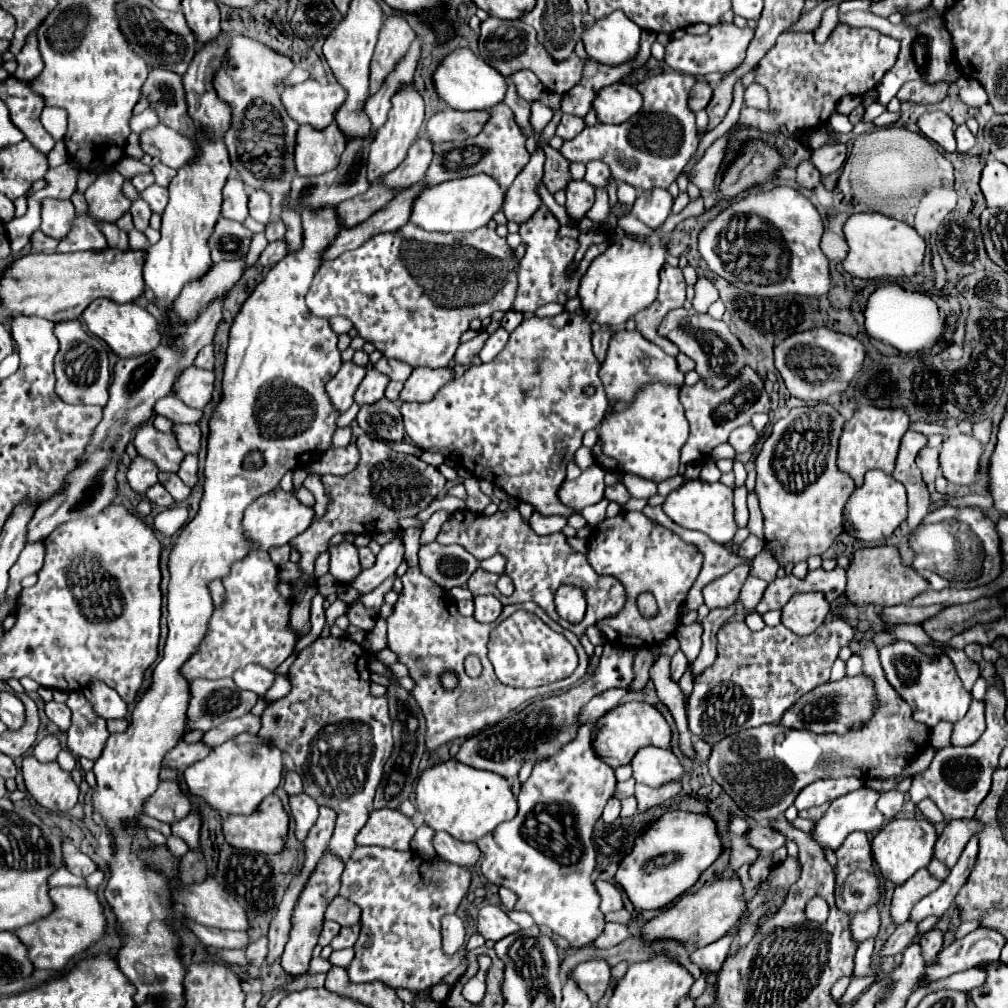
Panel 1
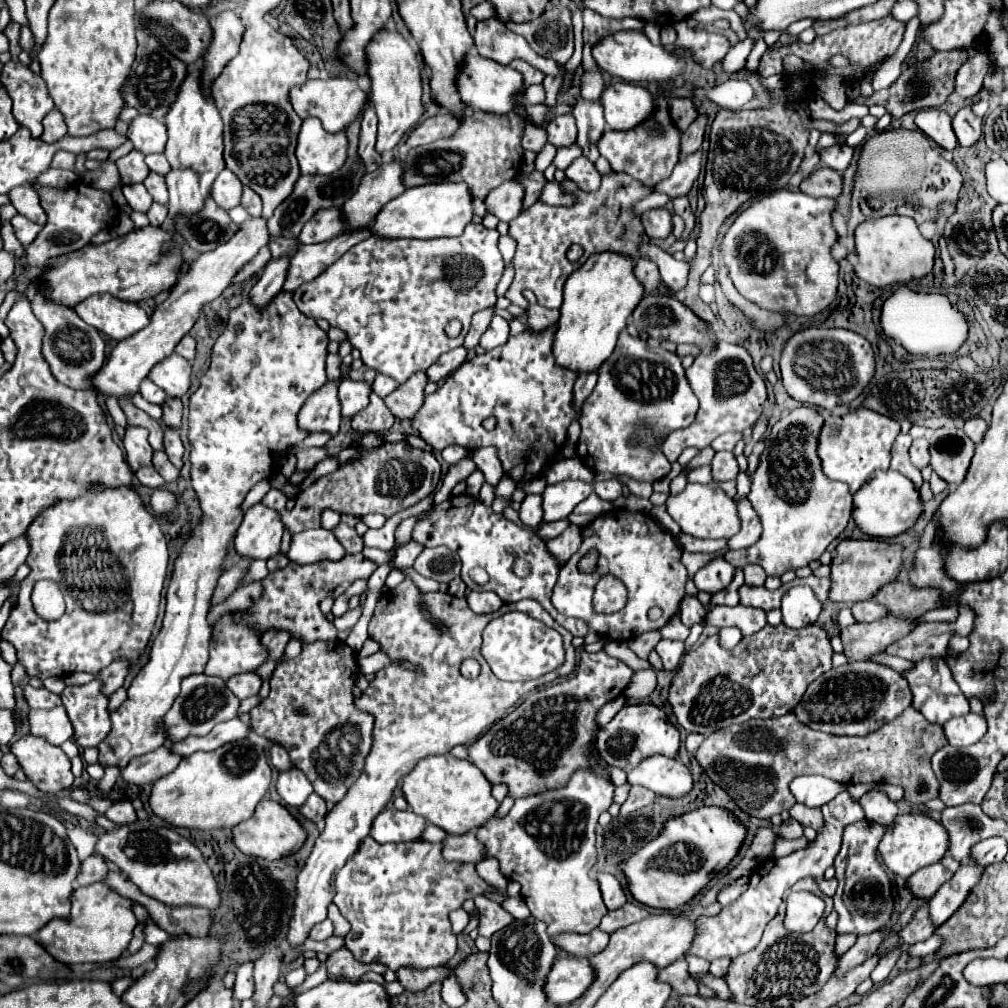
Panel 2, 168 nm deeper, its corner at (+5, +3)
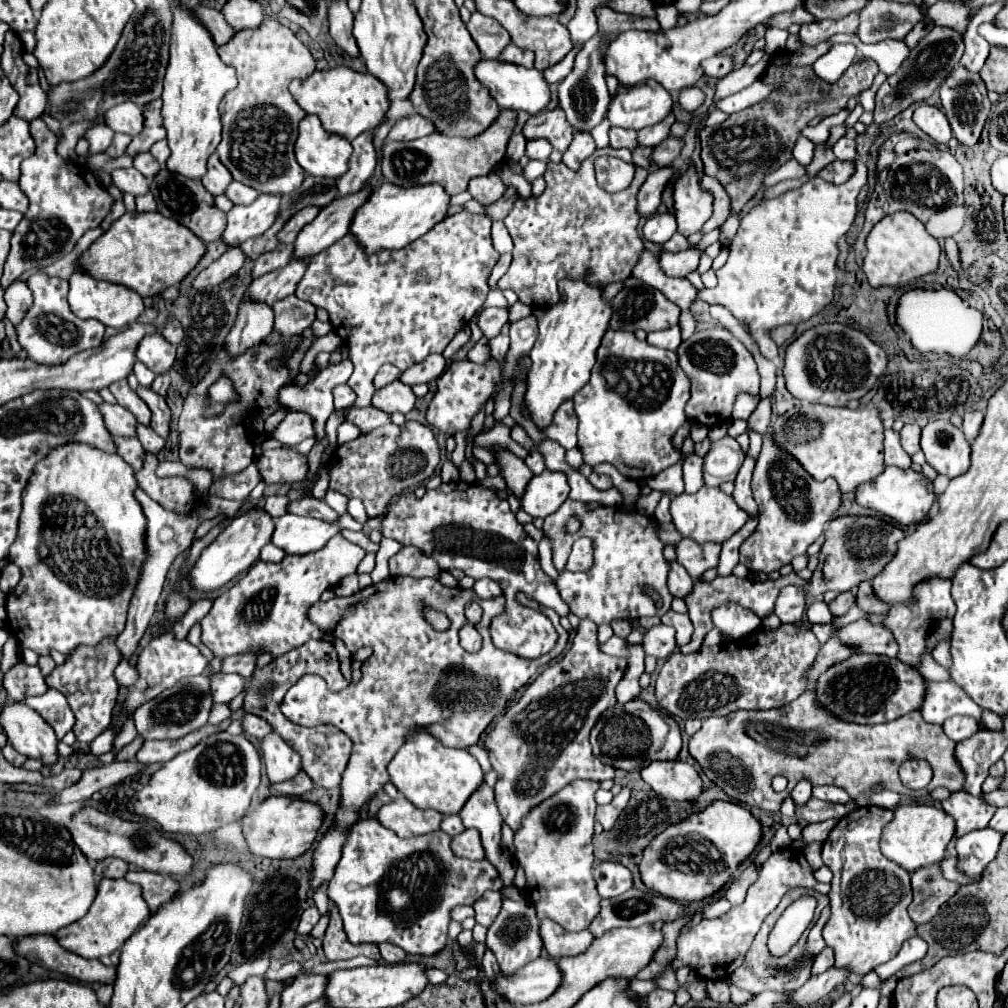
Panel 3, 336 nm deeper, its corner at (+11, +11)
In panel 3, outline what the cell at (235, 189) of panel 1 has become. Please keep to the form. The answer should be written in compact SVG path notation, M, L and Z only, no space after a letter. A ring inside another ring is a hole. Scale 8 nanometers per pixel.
M213 153L207 161L207 173L205 177L201 179L205 189L211 193L211 195L223 195L225 193L225 187L229 187L229 183L233 181L229 169L217 159L217 155Z

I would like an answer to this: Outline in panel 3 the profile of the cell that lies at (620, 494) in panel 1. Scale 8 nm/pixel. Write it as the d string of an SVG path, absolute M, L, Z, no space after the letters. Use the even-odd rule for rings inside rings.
M595 471L589 475L589 483L591 483L593 487L597 487L597 489L611 489L611 487L613 487L609 475L599 475L599 473L595 473Z

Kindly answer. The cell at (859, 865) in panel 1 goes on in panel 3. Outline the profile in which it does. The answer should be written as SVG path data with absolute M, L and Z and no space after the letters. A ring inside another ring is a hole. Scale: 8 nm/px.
M873 805L859 807L853 813L849 813L845 819L837 821L827 841L823 843L823 853L821 853L823 863L833 871L833 881L829 891L831 917L823 927L823 939L835 951L835 965L849 967L857 975L867 975L877 965L893 959L901 949L901 943L915 935L915 923L907 915L907 905L911 903L909 873L897 867L887 857L883 857L879 851L881 829L889 817L893 817L891 809L881 809Z

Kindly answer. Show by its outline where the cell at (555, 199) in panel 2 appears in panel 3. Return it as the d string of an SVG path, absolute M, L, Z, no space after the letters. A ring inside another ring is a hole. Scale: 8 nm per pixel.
M507 165L499 167L499 169L497 169L497 173L501 175L501 179L505 179L505 183L507 183L507 185L513 185L513 187L517 189L519 197L527 199L527 197L531 197L531 195L533 195L533 193L531 193L531 183L529 183L525 177L519 177L519 175L513 175L513 173L509 173Z

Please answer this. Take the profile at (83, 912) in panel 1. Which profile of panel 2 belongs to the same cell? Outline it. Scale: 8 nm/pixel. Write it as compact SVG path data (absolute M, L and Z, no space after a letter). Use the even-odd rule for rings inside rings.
M93 883L89 887L75 889L73 895L73 909L71 919L61 921L53 919L47 923L35 939L43 943L43 947L61 963L75 965L75 963L93 963L93 961L115 961L127 949L129 941L133 939L133 929L137 927L137 919L133 913L135 901L111 891L105 883Z

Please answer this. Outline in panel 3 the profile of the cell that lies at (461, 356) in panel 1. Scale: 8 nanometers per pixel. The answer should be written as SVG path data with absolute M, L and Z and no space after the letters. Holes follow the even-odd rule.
M433 353L421 363L415 363L413 367L409 367L409 371L403 371L399 379L411 387L419 383L431 383L445 371L445 365L447 365L445 357L439 353Z

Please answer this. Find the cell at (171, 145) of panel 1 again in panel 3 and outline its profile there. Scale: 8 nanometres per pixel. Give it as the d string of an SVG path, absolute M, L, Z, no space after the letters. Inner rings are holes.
M121 103L105 113L105 123L117 133L139 135L145 123L143 107L137 107L135 103Z

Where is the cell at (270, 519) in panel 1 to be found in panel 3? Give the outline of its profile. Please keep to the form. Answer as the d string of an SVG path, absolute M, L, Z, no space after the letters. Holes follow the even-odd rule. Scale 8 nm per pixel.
M251 507L243 511L225 527L225 531L219 533L219 537L207 549L203 549L201 557L197 559L191 571L193 587L203 593L211 593L227 585L231 579L235 579L239 573L247 571L253 563L259 561L259 551L263 545L271 543L271 535L273 535L273 517L265 509Z

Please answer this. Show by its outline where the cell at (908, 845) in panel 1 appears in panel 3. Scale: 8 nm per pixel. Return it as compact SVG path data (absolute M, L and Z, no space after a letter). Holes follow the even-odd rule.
M899 805L893 819L883 827L881 853L905 871L913 873L923 865L933 865L945 857L947 843L955 835L953 819L935 805Z

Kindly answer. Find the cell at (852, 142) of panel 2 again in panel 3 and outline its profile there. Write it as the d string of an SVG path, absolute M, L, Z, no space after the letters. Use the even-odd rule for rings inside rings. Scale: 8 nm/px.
M855 159L855 171L851 179L839 187L825 183L823 179L811 179L803 187L787 191L779 197L765 199L751 207L751 211L741 219L737 235L729 245L729 259L717 271L717 287L701 289L699 299L707 303L725 305L737 319L749 323L751 335L759 345L759 351L765 359L773 361L777 357L777 347L769 337L769 329L785 323L807 321L817 315L825 305L833 301L833 289L837 281L835 261L837 261L837 241L847 233L857 211L857 195L867 183L867 167L861 159Z

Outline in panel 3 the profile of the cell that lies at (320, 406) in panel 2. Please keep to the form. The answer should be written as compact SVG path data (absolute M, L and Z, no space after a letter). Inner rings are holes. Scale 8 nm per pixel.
M289 411L271 437L285 445L295 445L295 443L301 443L303 439L315 437L313 417L303 411Z

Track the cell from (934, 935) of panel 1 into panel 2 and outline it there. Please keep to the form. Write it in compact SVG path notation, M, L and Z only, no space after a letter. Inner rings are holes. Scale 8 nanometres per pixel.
M973 859L967 863L961 863L959 871L931 897L931 919L935 927L943 925L967 899L971 889L979 883L985 867L975 863Z

